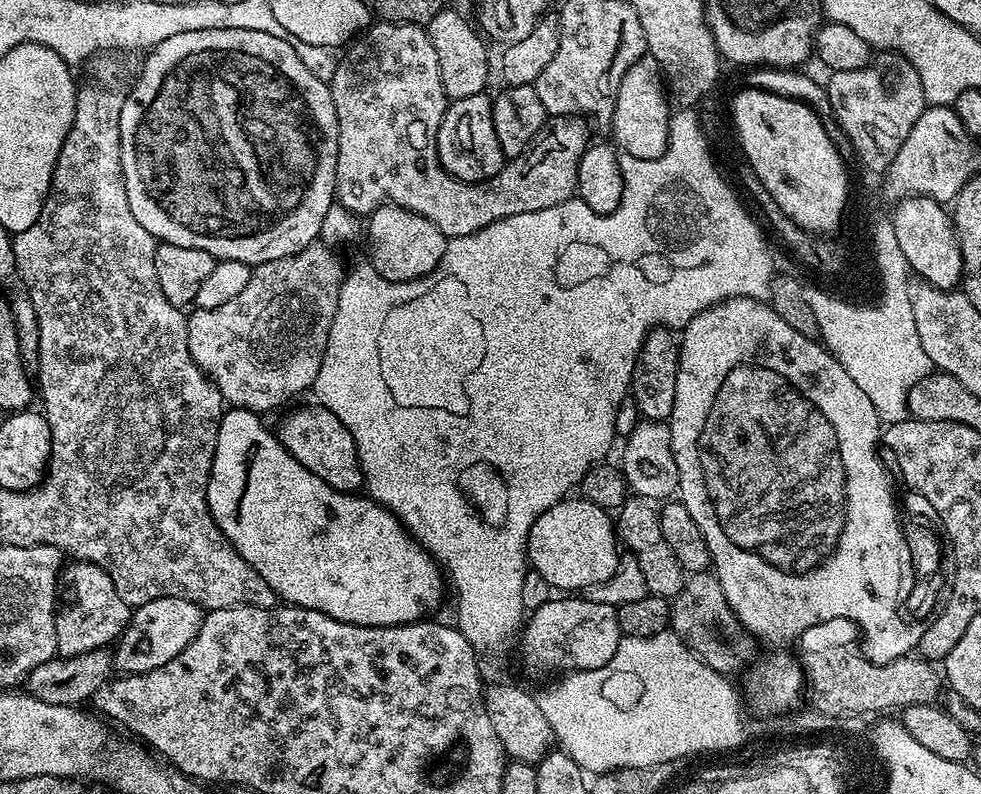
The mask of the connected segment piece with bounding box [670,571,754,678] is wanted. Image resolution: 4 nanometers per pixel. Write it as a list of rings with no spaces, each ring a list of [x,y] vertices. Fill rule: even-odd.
[[[711,571],[691,573],[670,607],[671,631],[715,672],[721,672],[726,678],[731,677],[731,672],[738,671],[751,658],[753,637],[737,622],[734,610],[730,610],[730,602],[726,602],[726,594],[722,594],[722,586]]]

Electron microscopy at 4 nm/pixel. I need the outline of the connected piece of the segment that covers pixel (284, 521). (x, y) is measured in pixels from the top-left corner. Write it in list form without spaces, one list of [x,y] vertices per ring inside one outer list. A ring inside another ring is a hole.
[[[229,407],[220,420],[218,430],[218,442],[216,443],[216,453],[212,459],[212,473],[208,475],[208,505],[212,511],[214,522],[226,534],[226,538],[236,547],[238,554],[270,582],[270,586],[275,590],[277,597],[285,605],[298,608],[309,608],[318,610],[338,622],[346,622],[354,626],[370,626],[371,628],[393,628],[399,624],[414,624],[425,619],[429,615],[431,608],[436,608],[440,604],[440,580],[442,584],[442,569],[432,558],[432,554],[427,552],[422,545],[416,543],[415,539],[406,531],[400,519],[390,511],[383,508],[376,500],[364,494],[353,494],[351,492],[340,492],[336,488],[331,488],[322,478],[315,476],[302,462],[298,462],[290,453],[280,445],[279,439],[272,436],[264,429],[264,424],[257,413],[245,408]]]

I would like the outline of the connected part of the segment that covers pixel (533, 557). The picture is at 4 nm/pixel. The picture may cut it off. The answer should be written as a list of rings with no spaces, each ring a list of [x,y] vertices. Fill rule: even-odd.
[[[583,498],[559,500],[534,522],[528,535],[528,562],[531,571],[542,574],[546,582],[556,590],[587,590],[606,582],[622,567],[621,545],[618,543],[618,528],[610,517],[609,509],[600,508],[594,502]]]

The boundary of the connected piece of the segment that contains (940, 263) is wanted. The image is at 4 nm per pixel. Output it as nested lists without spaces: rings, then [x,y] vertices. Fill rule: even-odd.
[[[907,195],[895,205],[896,213],[890,217],[894,234],[898,238],[898,246],[902,246],[902,254],[906,258],[909,269],[916,272],[925,283],[933,284],[936,288],[955,289],[961,283],[964,275],[964,263],[960,253],[960,239],[956,236],[956,226],[949,209],[928,196]]]

